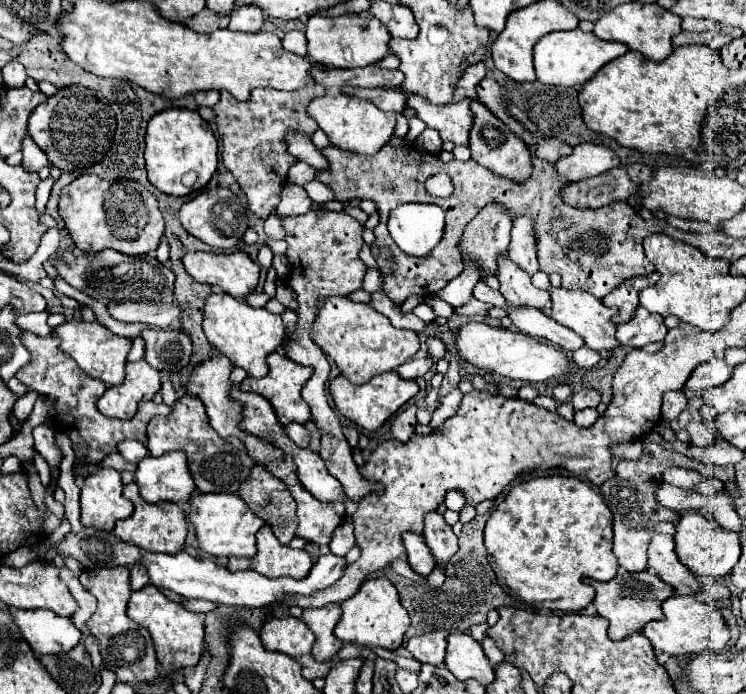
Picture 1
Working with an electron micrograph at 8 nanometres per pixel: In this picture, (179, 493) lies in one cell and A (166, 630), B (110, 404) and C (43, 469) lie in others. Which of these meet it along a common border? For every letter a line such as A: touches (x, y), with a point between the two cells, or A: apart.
A: apart
B: apart
C: apart

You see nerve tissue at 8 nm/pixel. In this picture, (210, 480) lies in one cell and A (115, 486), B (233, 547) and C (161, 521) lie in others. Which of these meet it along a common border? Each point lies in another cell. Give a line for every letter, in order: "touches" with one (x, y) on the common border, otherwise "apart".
A: apart
B: touches (217, 492)
C: apart

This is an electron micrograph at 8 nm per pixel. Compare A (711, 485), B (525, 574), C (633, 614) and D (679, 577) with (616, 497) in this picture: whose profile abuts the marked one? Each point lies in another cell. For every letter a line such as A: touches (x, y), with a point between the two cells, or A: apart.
A: touches (718, 478)
B: touches (612, 527)
C: touches (633, 572)
D: touches (647, 551)

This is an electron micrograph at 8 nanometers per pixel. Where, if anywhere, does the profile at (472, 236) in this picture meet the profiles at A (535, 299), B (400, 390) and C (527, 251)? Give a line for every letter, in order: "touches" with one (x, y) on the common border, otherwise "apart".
A: touches (497, 263)
B: apart
C: touches (510, 237)

